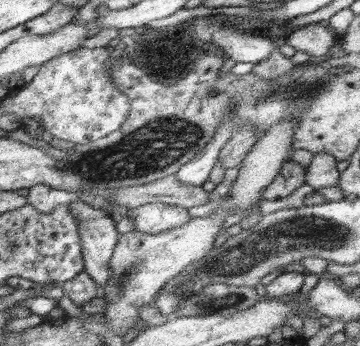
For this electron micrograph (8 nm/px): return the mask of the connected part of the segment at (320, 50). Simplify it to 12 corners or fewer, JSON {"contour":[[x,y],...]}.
{"contour":[[313,23],[281,40],[311,57],[335,45],[330,27]]}

